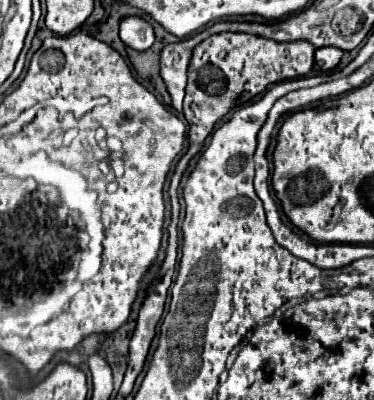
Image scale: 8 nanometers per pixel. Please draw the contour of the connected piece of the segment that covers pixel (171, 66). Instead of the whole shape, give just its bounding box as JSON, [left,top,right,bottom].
[161,30,215,112]

